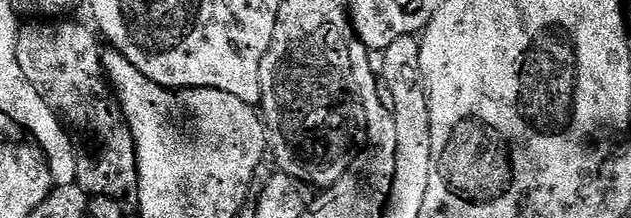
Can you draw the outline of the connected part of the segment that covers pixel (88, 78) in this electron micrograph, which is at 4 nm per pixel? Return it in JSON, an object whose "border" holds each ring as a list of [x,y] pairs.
{"border":[[[38,19],[35,20],[38,21],[35,25],[23,24],[19,28],[18,38],[16,39],[16,59],[20,59],[20,71],[24,71],[27,81],[42,96],[42,101],[58,116],[58,120],[72,134],[72,145],[76,153],[78,149],[78,177],[76,177],[76,184],[90,197],[110,197],[113,201],[129,202],[129,197],[131,200],[138,192],[138,160],[136,159],[136,151],[134,150],[134,137],[130,134],[130,128],[126,125],[121,108],[116,104],[115,98],[112,96],[111,86],[106,80],[106,75],[102,68],[102,53],[100,52],[100,48],[98,49],[99,38],[89,24],[86,26],[81,25],[78,21],[62,20],[66,19]]]}

